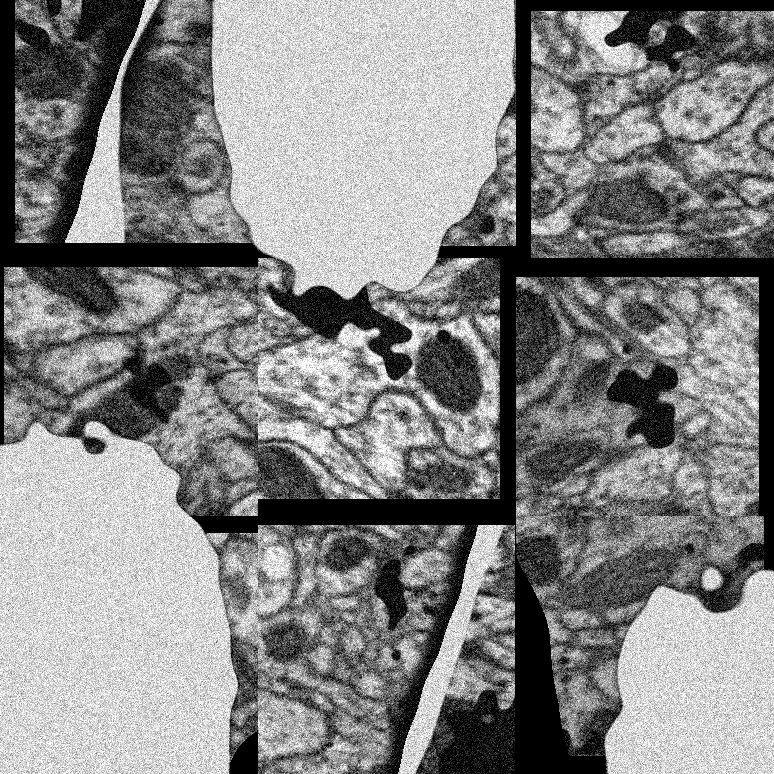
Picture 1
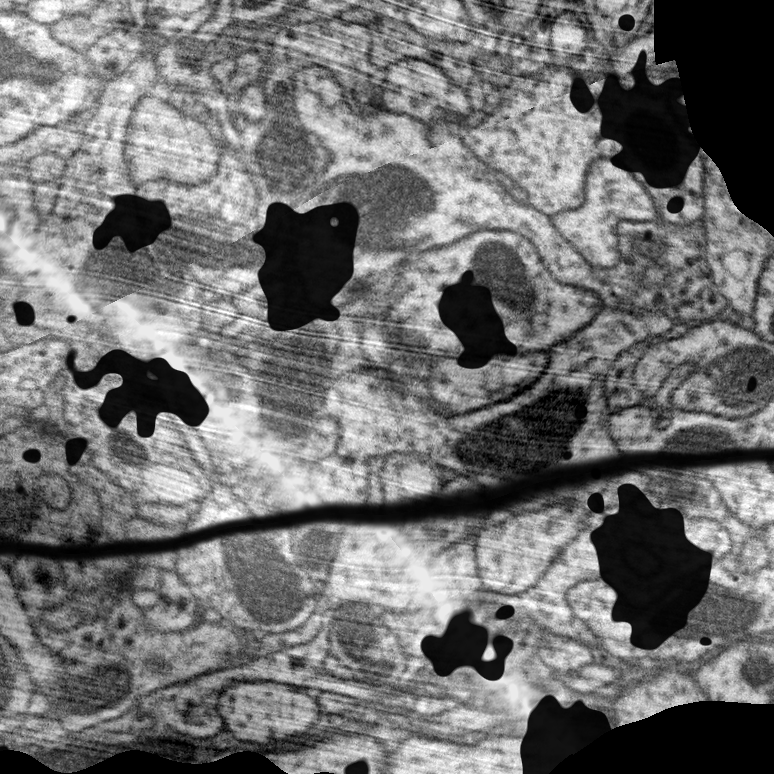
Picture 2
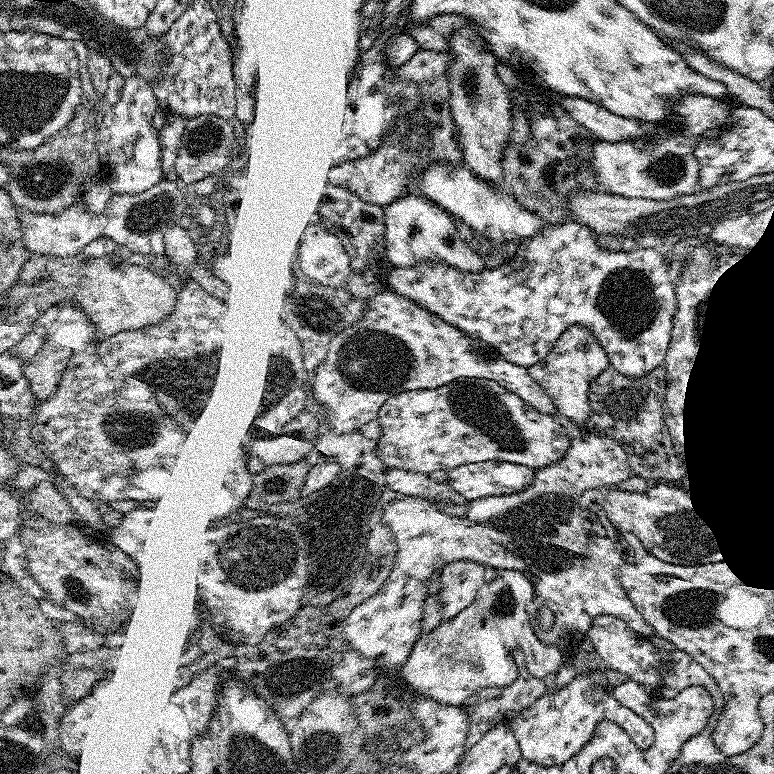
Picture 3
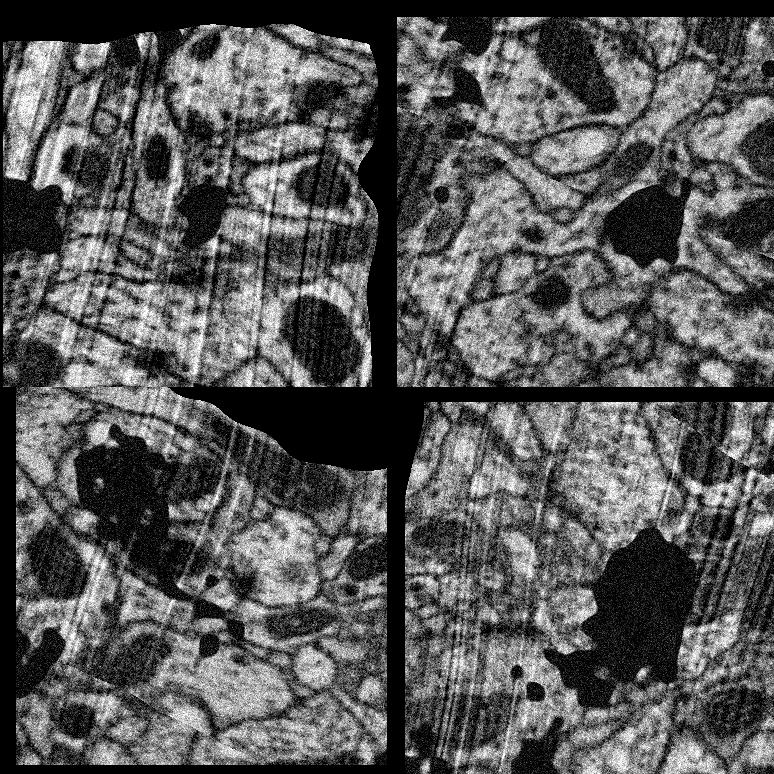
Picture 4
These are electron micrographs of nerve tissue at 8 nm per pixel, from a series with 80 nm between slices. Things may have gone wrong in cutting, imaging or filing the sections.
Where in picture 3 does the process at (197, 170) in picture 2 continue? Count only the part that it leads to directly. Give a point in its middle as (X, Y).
(122, 299)

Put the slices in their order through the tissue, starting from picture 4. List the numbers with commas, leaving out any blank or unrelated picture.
4, 3, 1, 2

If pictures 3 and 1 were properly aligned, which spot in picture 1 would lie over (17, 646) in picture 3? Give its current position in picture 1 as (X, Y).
(706, 546)

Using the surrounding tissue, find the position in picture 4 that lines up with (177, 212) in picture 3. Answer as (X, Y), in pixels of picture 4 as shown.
(321, 627)

